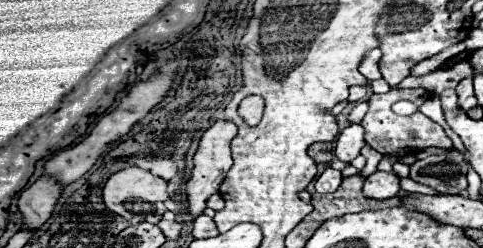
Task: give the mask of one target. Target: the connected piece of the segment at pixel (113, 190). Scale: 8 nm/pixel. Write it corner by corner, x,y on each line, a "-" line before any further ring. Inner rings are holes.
135,165
125,167
113,175
103,185
103,203
113,213
119,213
127,219
131,219
131,211
125,207
125,203
131,201
147,201
157,203
165,201
169,197
167,183
153,175
151,171
143,171

